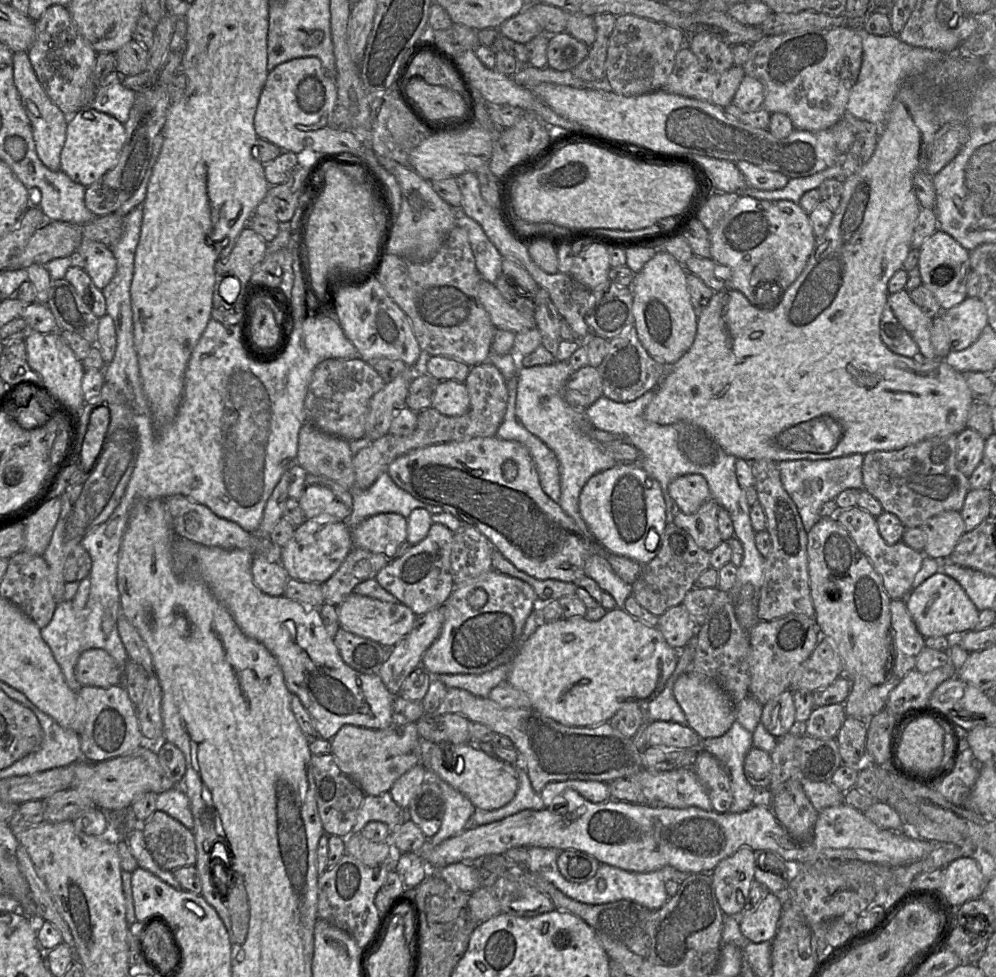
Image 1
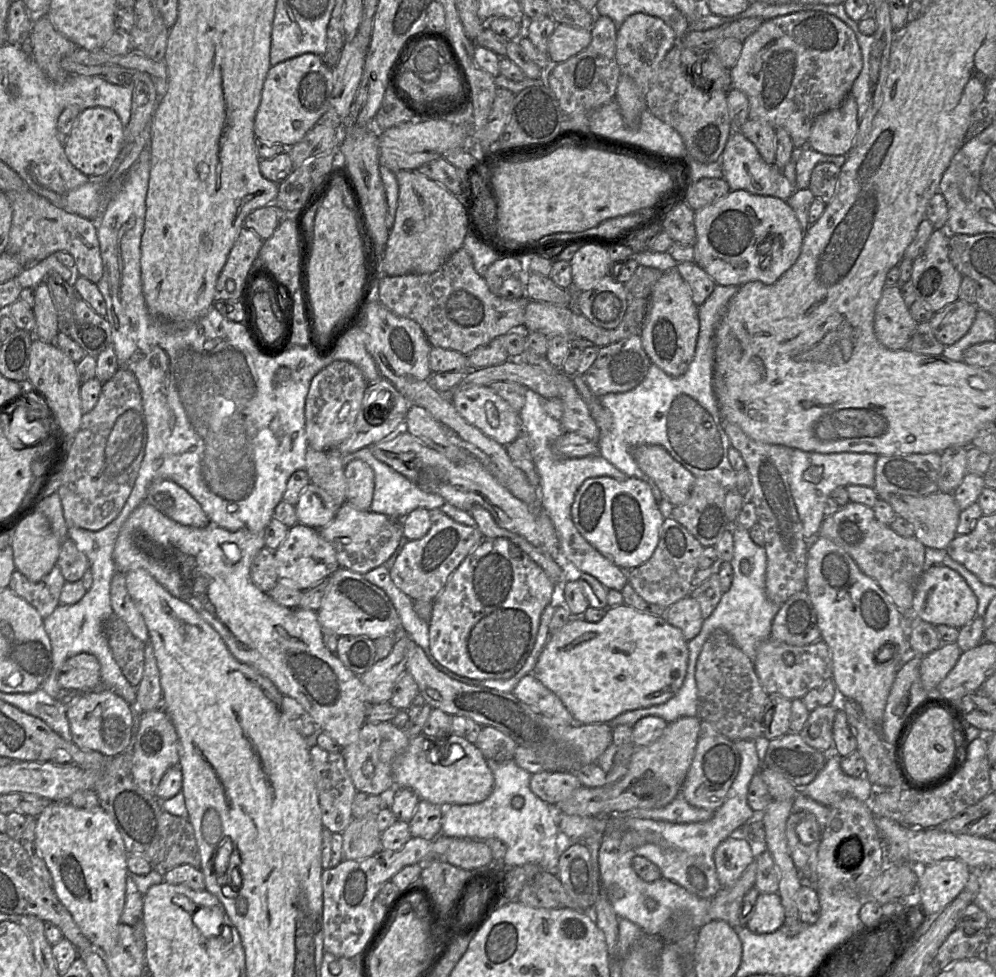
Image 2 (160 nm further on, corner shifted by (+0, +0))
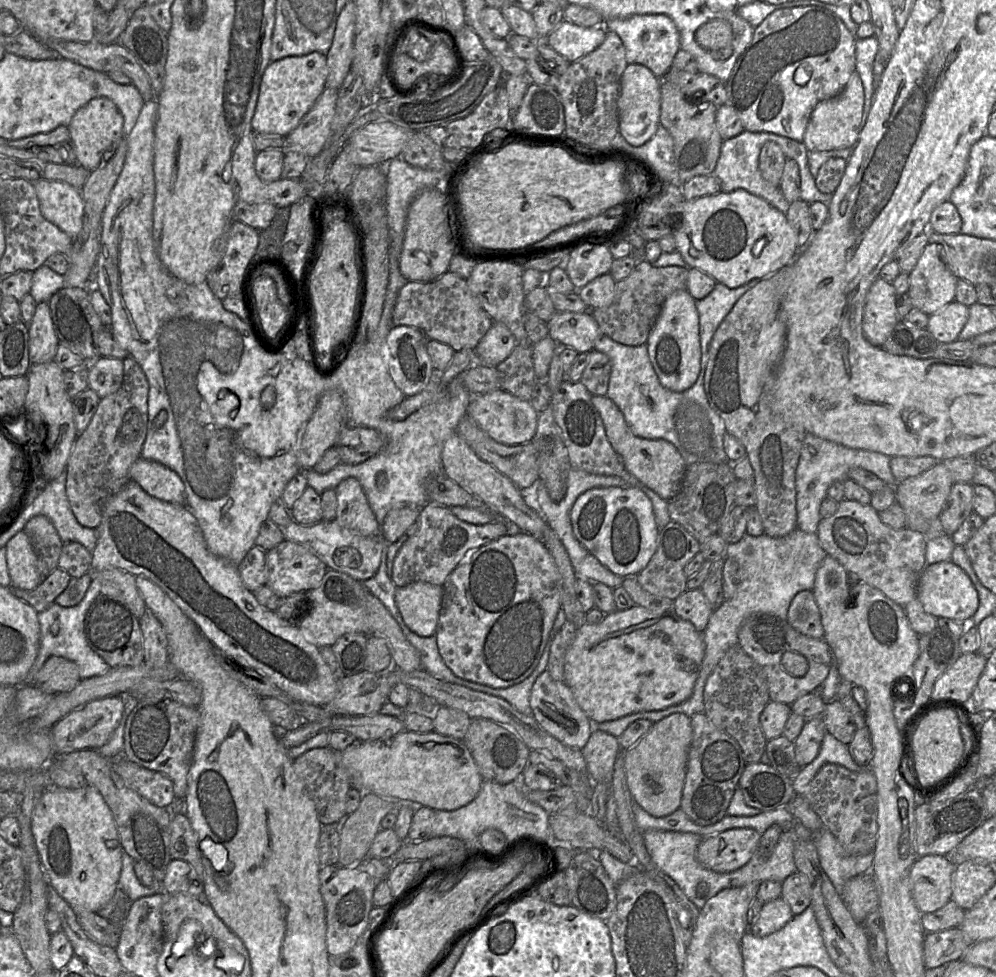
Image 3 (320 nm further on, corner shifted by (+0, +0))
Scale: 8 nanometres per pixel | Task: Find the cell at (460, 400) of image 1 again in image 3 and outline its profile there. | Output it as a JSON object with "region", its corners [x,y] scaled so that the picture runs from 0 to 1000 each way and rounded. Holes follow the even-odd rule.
{"region":[[[504,398],[496,399],[473,407],[469,418],[471,426],[489,445],[507,455],[521,455],[535,450],[541,423],[533,412]]]}

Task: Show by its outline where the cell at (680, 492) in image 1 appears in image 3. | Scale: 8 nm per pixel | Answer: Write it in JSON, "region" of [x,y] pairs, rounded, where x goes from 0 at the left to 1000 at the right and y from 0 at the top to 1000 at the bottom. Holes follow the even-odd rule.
{"region":[[[594,404],[593,409],[604,429],[609,449],[623,469],[628,480],[664,510],[675,512],[685,499],[691,478],[678,455],[668,449],[647,449],[639,446],[624,422],[608,404]]]}

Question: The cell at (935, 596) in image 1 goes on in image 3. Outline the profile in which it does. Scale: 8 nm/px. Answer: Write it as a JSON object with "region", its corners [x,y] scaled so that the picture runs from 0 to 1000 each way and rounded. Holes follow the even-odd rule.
{"region":[[[946,574],[930,578],[921,600],[921,612],[928,624],[940,633],[974,638],[983,619],[980,602],[969,584],[954,574]]]}

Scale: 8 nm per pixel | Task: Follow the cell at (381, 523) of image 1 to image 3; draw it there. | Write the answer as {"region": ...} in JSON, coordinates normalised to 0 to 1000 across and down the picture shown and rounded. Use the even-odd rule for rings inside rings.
{"region":[[[293,532],[288,538],[284,539],[283,541],[284,541],[284,548],[285,548],[286,553],[290,553],[290,554],[293,554],[296,556],[303,557],[303,558],[309,560],[310,562],[312,562],[318,568],[318,570],[326,576],[326,578],[328,579],[329,582],[335,582],[337,584],[344,585],[344,586],[352,590],[353,592],[355,592],[359,595],[362,595],[362,596],[367,593],[370,593],[379,585],[381,578],[383,576],[385,563],[387,562],[387,560],[389,561],[389,558],[391,558],[385,553],[385,551],[383,549],[383,538],[382,538],[382,547],[380,549],[370,549],[370,550],[359,548],[357,546],[352,545],[351,542],[349,542],[347,540],[342,539],[336,532],[321,533],[317,536],[313,536],[313,537],[302,537],[302,536],[299,536],[298,534],[296,534],[295,532]]]}

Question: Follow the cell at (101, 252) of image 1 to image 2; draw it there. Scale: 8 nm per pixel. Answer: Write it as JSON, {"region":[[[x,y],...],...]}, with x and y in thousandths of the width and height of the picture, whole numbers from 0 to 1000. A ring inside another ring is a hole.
{"region":[[[28,193],[25,195],[10,194],[5,197],[12,213],[12,228],[9,238],[9,247],[6,258],[15,263],[23,272],[40,268],[58,257],[69,259],[75,267],[75,273],[79,282],[82,282],[94,291],[97,291],[103,282],[103,269],[100,259],[100,250],[95,229],[76,219],[70,219],[55,212],[46,203]]]}

